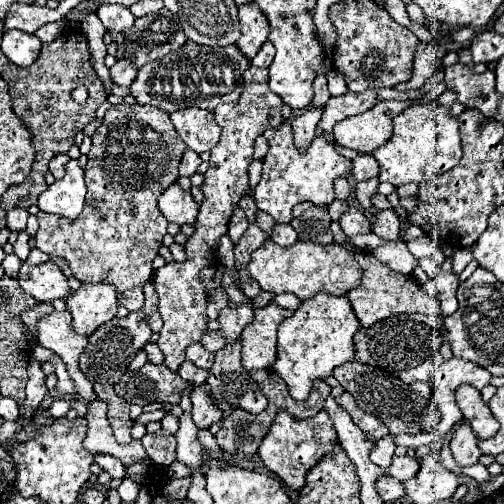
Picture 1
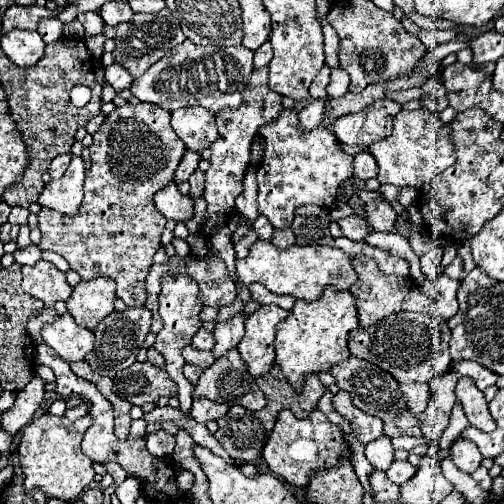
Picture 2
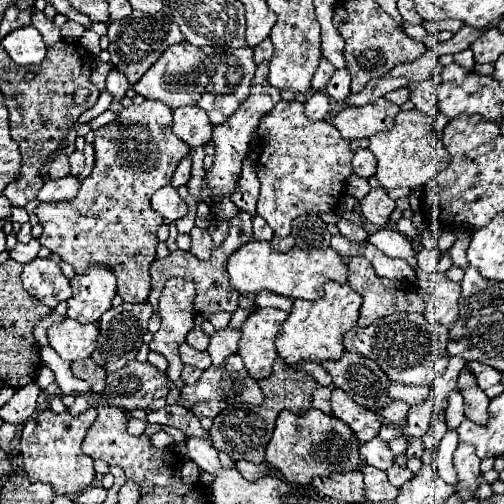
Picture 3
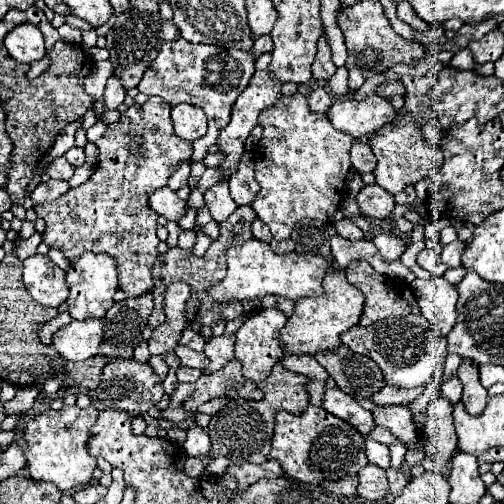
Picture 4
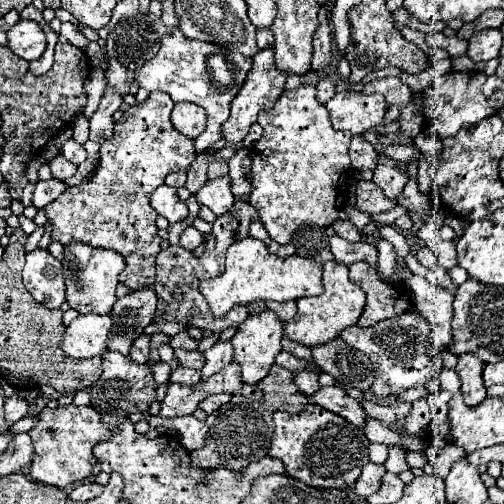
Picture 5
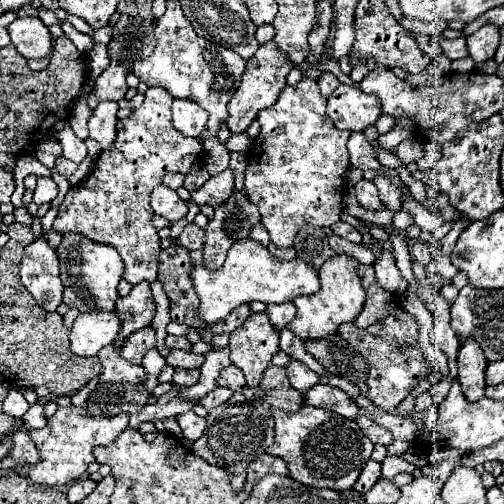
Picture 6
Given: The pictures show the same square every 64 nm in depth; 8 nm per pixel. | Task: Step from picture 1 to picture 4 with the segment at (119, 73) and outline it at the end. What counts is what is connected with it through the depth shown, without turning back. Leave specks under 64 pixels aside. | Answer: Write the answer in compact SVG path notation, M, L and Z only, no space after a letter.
M112 76L106 84L106 90L104 90L104 112L110 112L110 110L116 110L122 102L124 102L124 96L126 96L126 90L122 88L122 84Z

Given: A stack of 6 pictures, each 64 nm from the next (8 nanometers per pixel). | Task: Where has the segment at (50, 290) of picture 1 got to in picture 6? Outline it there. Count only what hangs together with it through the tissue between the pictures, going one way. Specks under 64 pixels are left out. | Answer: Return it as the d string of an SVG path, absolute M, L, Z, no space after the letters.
M44 236L36 238L24 250L26 252L20 262L22 284L34 296L40 308L44 308L46 312L54 312L62 302L62 282L56 250Z

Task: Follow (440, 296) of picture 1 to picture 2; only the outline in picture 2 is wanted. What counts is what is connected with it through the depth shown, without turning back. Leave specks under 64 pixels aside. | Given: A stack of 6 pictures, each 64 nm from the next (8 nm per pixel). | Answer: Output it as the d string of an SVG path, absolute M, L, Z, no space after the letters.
M438 272L438 274L442 274L442 276L426 278L420 284L420 288L422 288L424 294L428 294L434 300L434 304L436 304L436 316L440 316L442 320L448 320L450 316L454 316L458 312L456 292L460 288L460 282L444 276L444 272Z

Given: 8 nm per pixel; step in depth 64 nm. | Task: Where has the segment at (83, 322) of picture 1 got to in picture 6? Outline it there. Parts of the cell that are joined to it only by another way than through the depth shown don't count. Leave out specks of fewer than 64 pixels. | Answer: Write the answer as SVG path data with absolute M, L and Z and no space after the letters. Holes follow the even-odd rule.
M64 232L56 252L60 258L60 276L64 284L64 304L78 308L80 312L86 312L90 308L112 312L116 308L116 300L120 298L118 282L122 280L124 272L124 262L116 248L96 244L94 240L80 236L80 232ZM92 300L96 300L96 304L92 304Z

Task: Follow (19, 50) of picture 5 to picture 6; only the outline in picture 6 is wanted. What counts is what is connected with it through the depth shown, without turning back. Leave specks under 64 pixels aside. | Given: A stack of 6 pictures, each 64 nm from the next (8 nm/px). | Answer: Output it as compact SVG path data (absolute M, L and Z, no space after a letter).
M36 16L16 18L8 26L8 34L12 38L12 46L24 58L48 58L54 50L54 40L48 26Z

